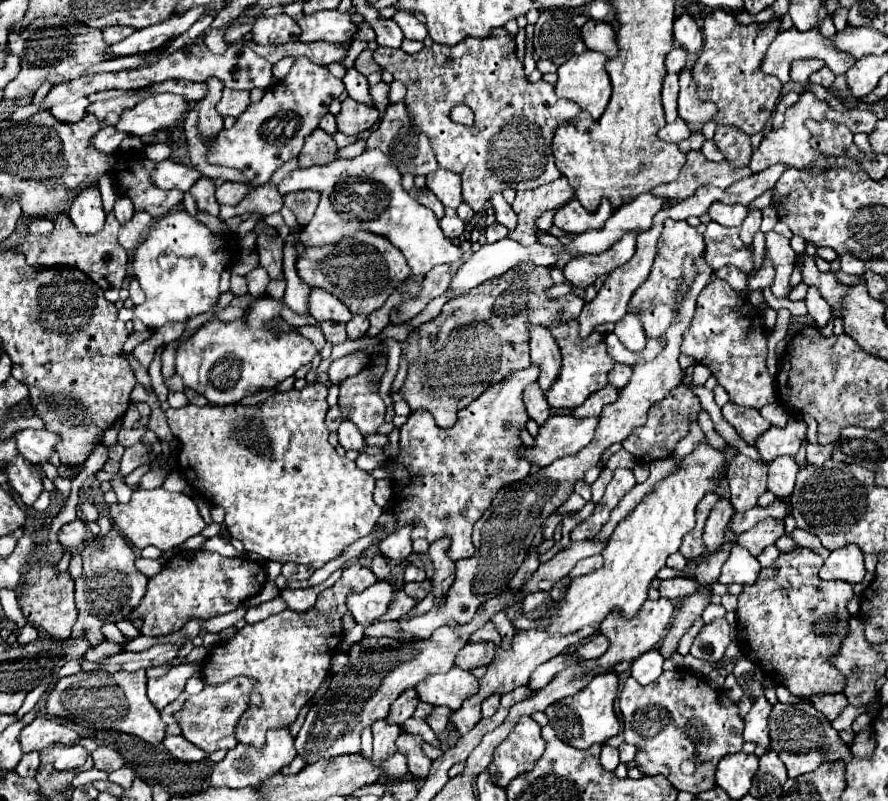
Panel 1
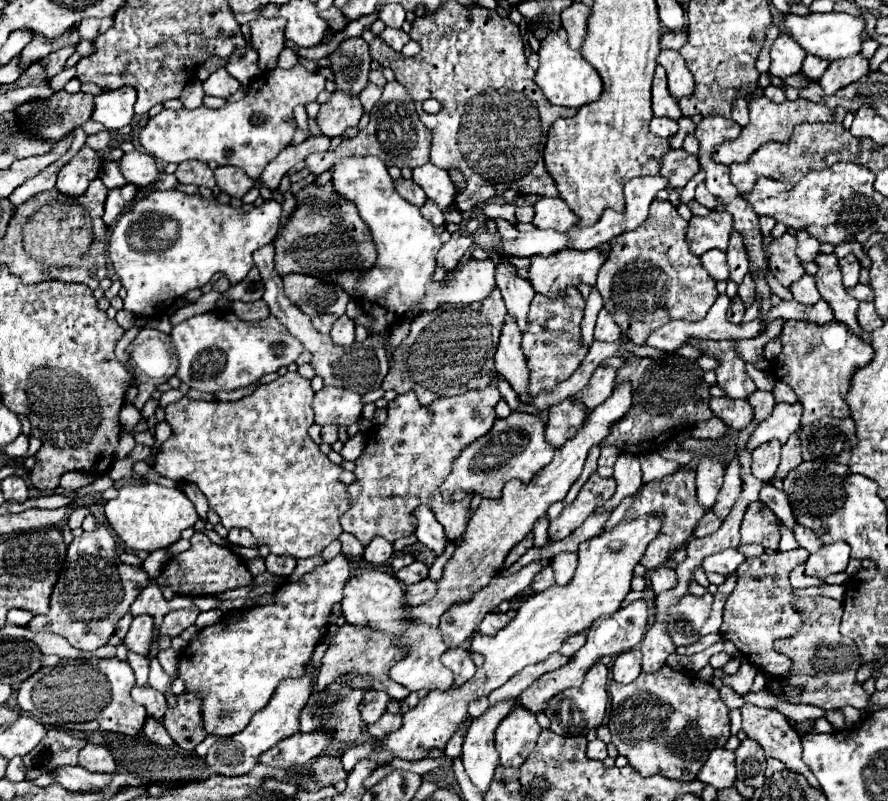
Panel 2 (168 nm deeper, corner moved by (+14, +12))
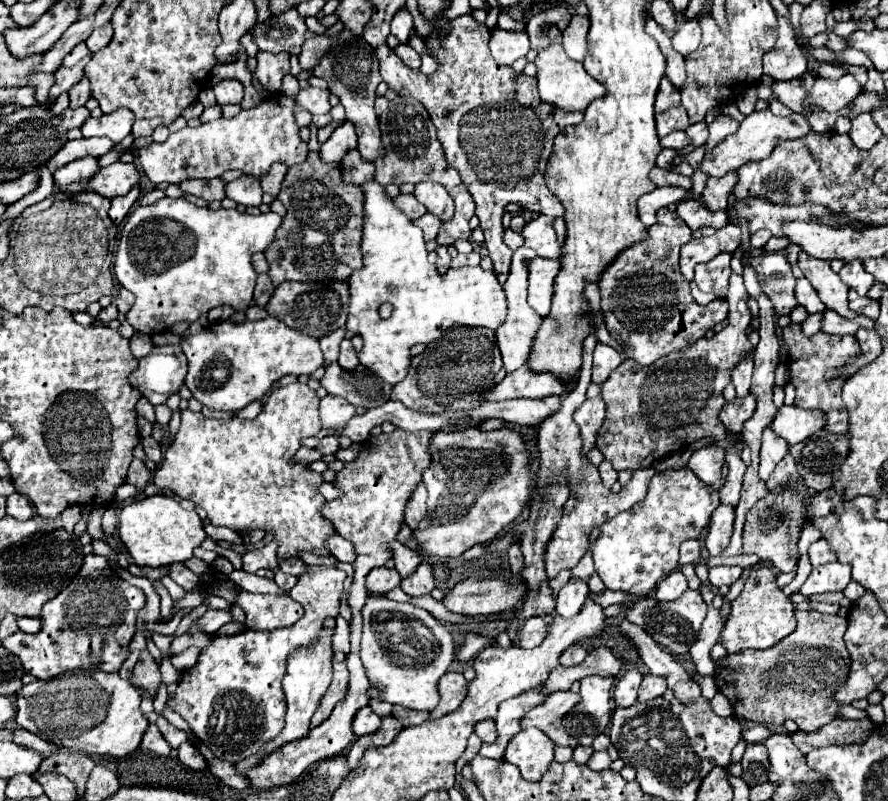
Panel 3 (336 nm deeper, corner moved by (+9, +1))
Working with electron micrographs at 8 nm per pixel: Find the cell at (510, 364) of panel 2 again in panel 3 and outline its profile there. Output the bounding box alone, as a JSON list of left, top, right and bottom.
[497,247,541,371]

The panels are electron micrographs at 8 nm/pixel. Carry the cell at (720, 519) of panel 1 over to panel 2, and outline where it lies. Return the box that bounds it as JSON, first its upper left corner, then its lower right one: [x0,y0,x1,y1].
[696,456,724,510]

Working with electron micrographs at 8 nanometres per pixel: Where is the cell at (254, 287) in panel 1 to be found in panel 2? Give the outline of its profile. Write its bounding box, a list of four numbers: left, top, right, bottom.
[108,190,282,318]

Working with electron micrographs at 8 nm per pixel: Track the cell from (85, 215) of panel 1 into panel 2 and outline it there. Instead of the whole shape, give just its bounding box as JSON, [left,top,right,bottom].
[56,146,122,196]

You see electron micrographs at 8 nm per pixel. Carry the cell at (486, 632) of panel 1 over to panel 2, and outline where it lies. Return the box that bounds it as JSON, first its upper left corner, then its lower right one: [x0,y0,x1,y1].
[478,610,514,636]

